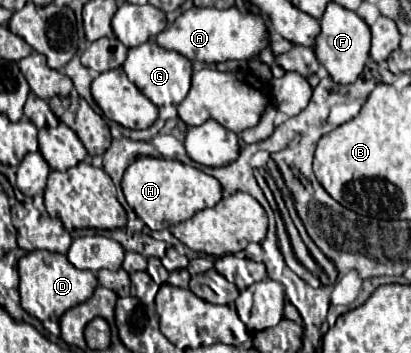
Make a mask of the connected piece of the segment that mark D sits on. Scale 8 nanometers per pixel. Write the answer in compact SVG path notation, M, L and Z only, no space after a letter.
M33 250L19 260L19 296L21 308L45 322L49 318L61 318L61 314L85 300L89 300L97 288L97 276L91 270L75 268L67 256L45 250Z

